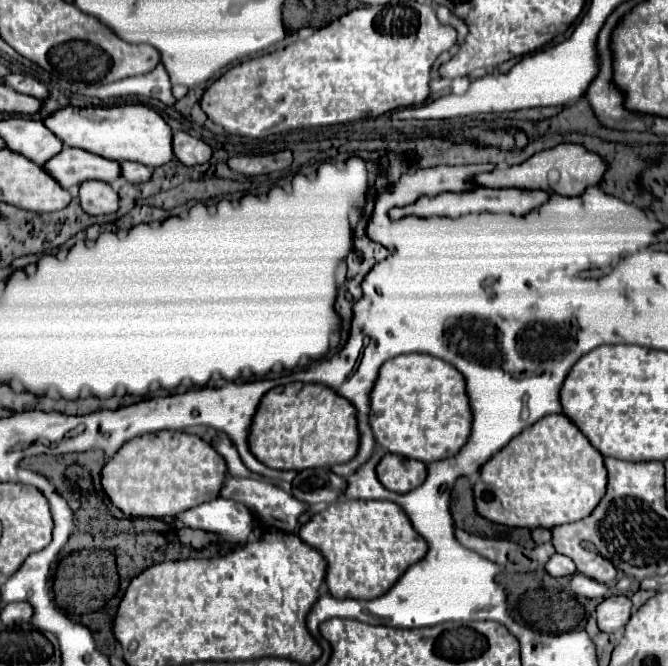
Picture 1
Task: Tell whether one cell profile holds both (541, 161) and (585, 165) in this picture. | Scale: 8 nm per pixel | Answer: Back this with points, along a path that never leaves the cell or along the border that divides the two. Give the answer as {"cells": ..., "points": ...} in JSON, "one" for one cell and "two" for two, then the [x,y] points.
{"cells":"one","points":[[564,153]]}

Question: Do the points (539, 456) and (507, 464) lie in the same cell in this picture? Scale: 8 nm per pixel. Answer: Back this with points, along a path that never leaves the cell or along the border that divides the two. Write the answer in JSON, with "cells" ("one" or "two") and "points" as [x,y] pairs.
{"cells":"one","points":[[522,466]]}

